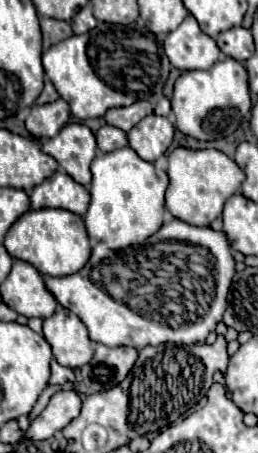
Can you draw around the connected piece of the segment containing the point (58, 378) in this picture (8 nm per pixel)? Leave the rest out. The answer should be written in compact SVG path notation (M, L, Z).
M53 358L53 360L51 360L51 380L49 380L49 384L59 384L59 386L63 386L63 384L73 382L73 380L75 380L73 370L61 366L61 364Z

